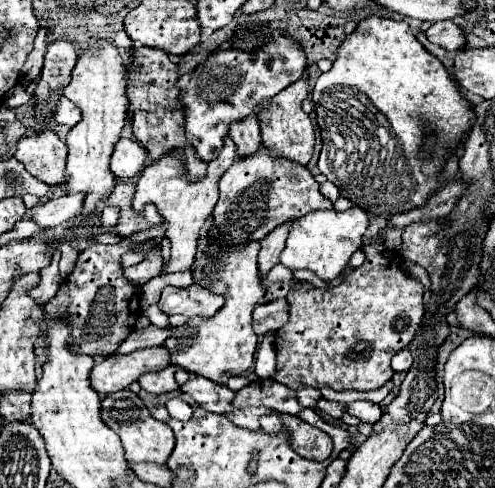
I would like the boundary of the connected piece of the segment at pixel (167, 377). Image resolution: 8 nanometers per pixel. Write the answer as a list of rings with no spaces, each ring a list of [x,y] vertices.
[[[167,366],[165,370],[161,370],[157,374],[143,374],[139,378],[139,386],[151,394],[177,392],[177,390],[181,390],[181,386],[175,382],[175,372],[177,372],[175,366]]]

